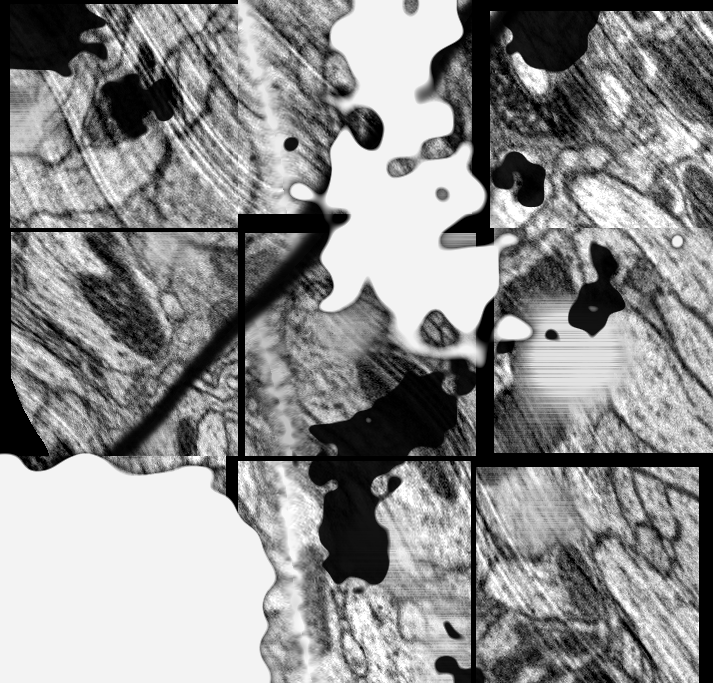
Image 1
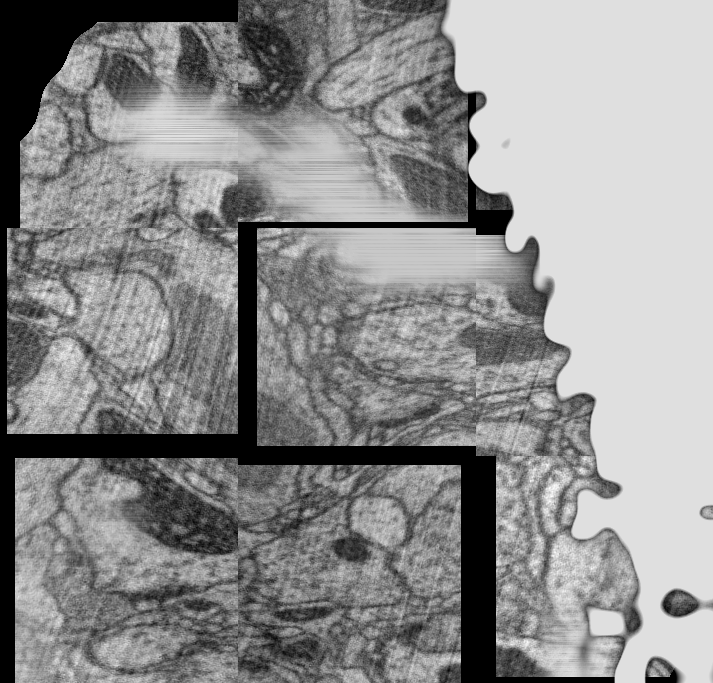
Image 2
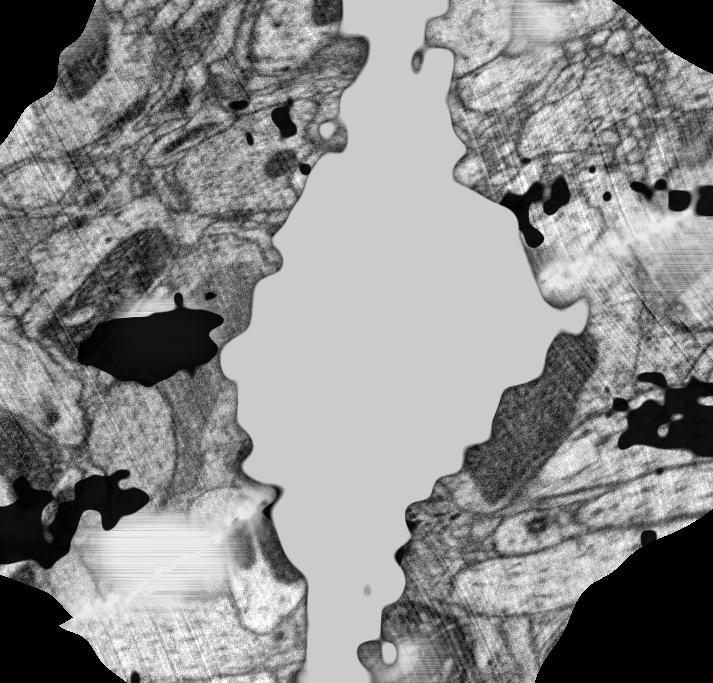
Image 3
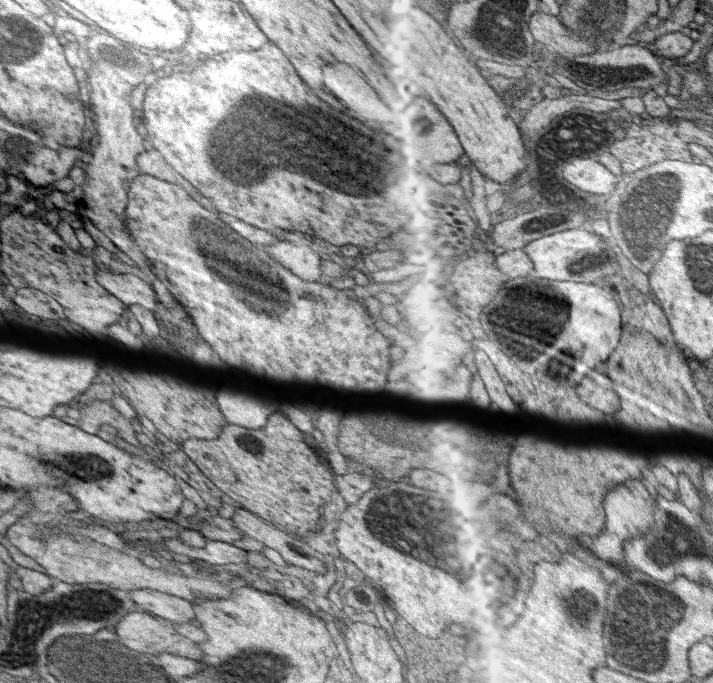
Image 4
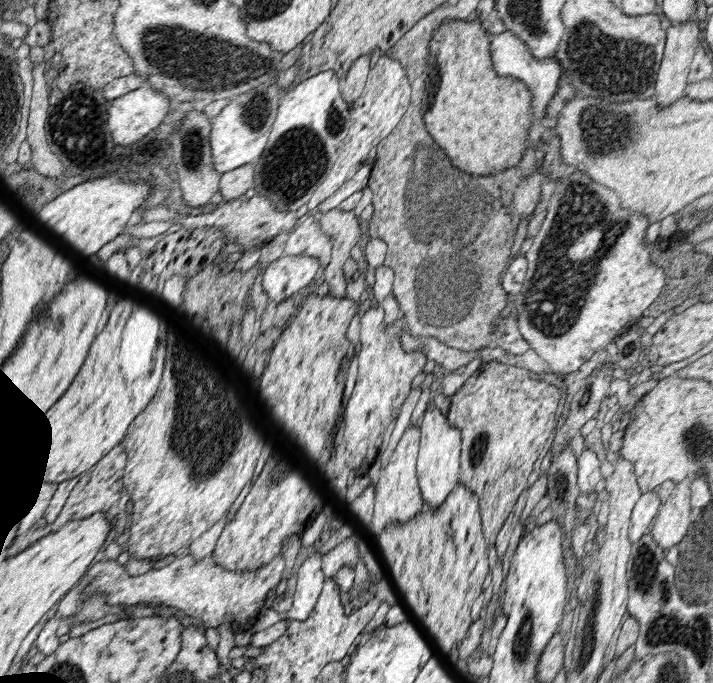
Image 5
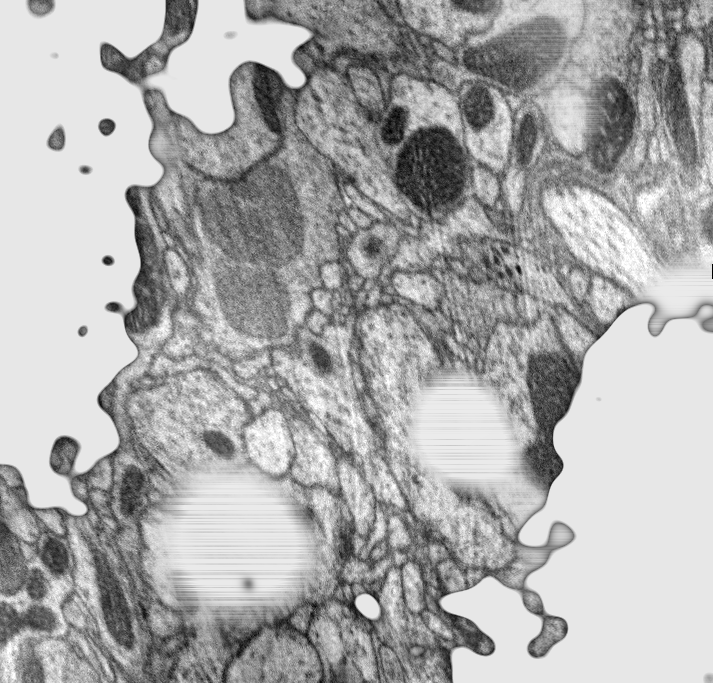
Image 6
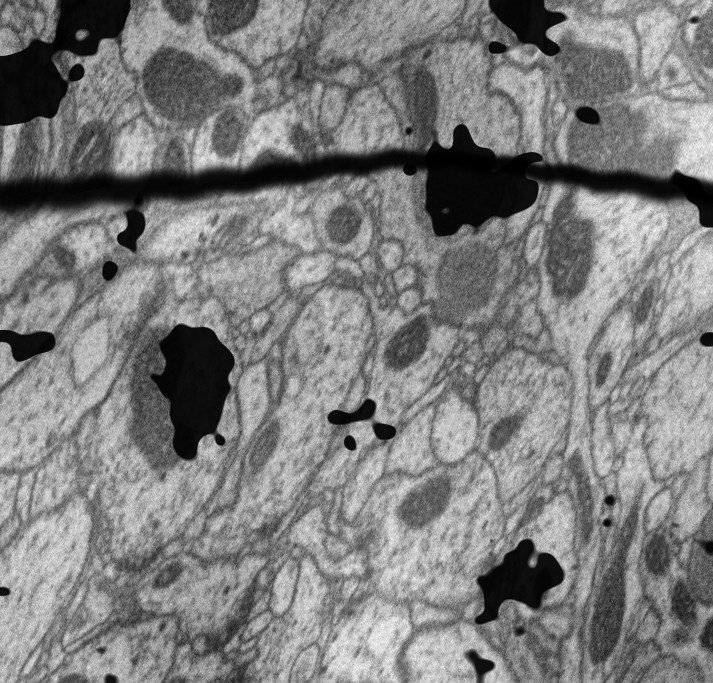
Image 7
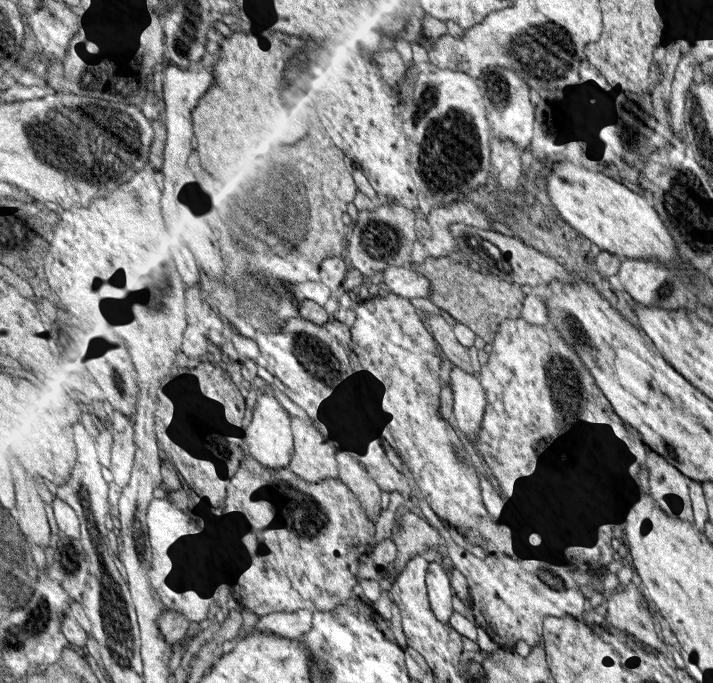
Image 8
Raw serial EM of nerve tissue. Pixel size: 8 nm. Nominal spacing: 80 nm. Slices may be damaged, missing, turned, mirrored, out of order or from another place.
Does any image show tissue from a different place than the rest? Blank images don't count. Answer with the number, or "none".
none

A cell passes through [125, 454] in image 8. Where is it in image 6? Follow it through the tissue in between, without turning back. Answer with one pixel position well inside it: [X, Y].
[102, 474]

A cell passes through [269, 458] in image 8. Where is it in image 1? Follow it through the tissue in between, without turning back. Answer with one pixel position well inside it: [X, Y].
[213, 445]

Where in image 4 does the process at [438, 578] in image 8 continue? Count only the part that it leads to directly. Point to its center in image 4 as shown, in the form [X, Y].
[130, 288]

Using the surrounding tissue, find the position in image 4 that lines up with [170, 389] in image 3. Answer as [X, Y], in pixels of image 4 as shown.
[503, 449]

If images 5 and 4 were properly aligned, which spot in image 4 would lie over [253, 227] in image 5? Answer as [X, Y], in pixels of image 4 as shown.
[465, 284]

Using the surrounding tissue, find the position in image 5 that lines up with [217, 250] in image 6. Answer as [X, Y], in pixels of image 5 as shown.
[473, 244]

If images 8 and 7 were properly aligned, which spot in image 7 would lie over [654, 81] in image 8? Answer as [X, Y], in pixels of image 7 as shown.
[64, 116]

